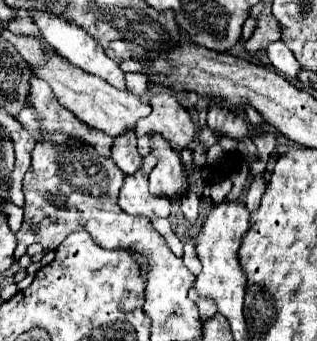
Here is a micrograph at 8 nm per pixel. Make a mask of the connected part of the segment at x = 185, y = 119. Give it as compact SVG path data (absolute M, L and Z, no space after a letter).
M157 93L149 97L151 115L143 117L135 128L136 137L143 137L149 131L161 133L173 149L189 147L195 137L195 125L189 113L179 105L179 101L169 93Z

